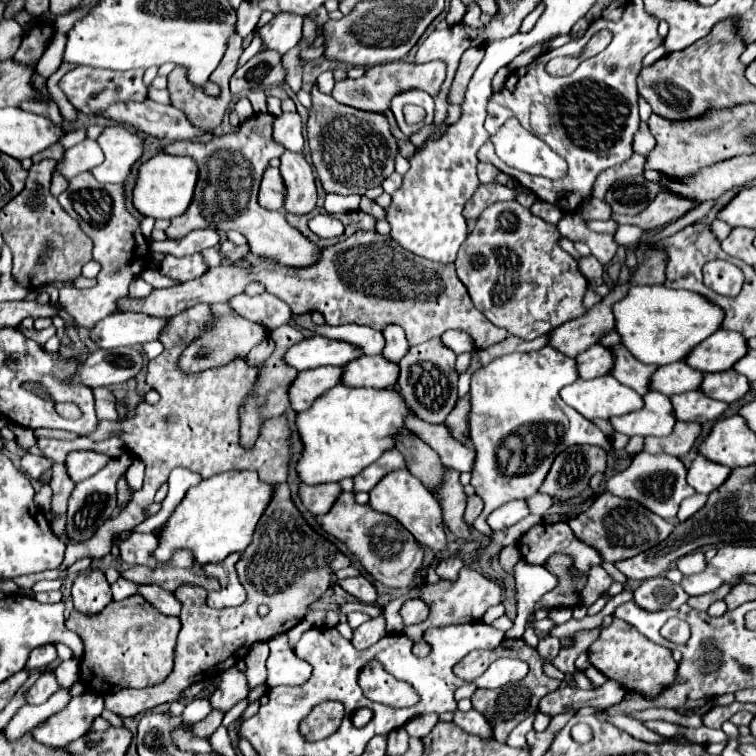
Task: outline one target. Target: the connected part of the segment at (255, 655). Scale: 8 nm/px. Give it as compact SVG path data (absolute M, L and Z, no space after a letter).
M254 644L248 652L248 656L244 658L248 670L246 670L246 678L248 678L248 686L260 686L266 682L266 660L268 660L270 648L268 644Z

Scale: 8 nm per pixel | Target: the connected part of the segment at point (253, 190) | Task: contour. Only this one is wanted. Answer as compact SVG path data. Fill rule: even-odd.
M252 114L230 134L206 142L180 140L164 146L164 152L168 154L192 156L200 168L198 192L194 192L190 208L182 216L170 220L170 226L166 228L168 238L182 238L196 228L220 228L224 232L238 230L248 238L250 250L254 254L264 256L282 266L306 268L312 266L316 258L320 258L322 248L308 240L300 230L292 228L286 222L284 212L270 212L258 204L258 186L262 174L268 168L268 162L284 152L284 148L280 148L272 140L272 120L272 114Z

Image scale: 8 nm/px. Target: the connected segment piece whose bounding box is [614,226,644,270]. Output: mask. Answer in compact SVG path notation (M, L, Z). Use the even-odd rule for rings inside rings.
M618 226L614 240L626 248L626 266L630 270L636 268L636 254L634 254L634 246L642 240L644 230L638 226Z

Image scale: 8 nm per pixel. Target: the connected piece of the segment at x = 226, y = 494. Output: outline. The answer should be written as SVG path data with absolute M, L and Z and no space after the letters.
M230 470L224 474L212 476L208 480L202 480L198 486L192 486L186 492L184 500L176 506L170 520L164 524L162 534L160 534L160 546L156 550L156 558L162 562L168 562L172 558L174 550L188 548L194 552L196 562L200 566L204 566L208 562L220 562L232 552L242 552L252 542L254 528L272 500L272 488L274 488L274 484L262 482L258 478L258 472L254 472L254 470Z

